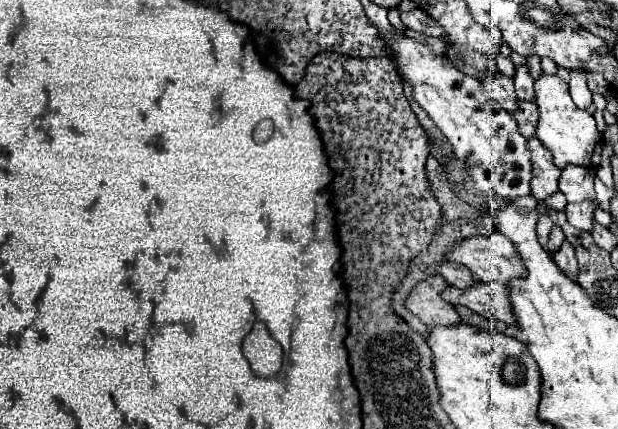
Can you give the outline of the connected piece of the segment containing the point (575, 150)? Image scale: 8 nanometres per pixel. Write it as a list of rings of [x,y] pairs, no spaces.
[[[541,75],[535,81],[535,103],[539,107],[539,125],[537,125],[537,137],[543,141],[547,149],[553,153],[553,161],[559,169],[565,169],[567,165],[581,165],[581,167],[595,167],[599,163],[601,155],[601,135],[595,127],[595,119],[591,113],[581,111],[571,95],[567,83],[559,79],[559,75]]]

